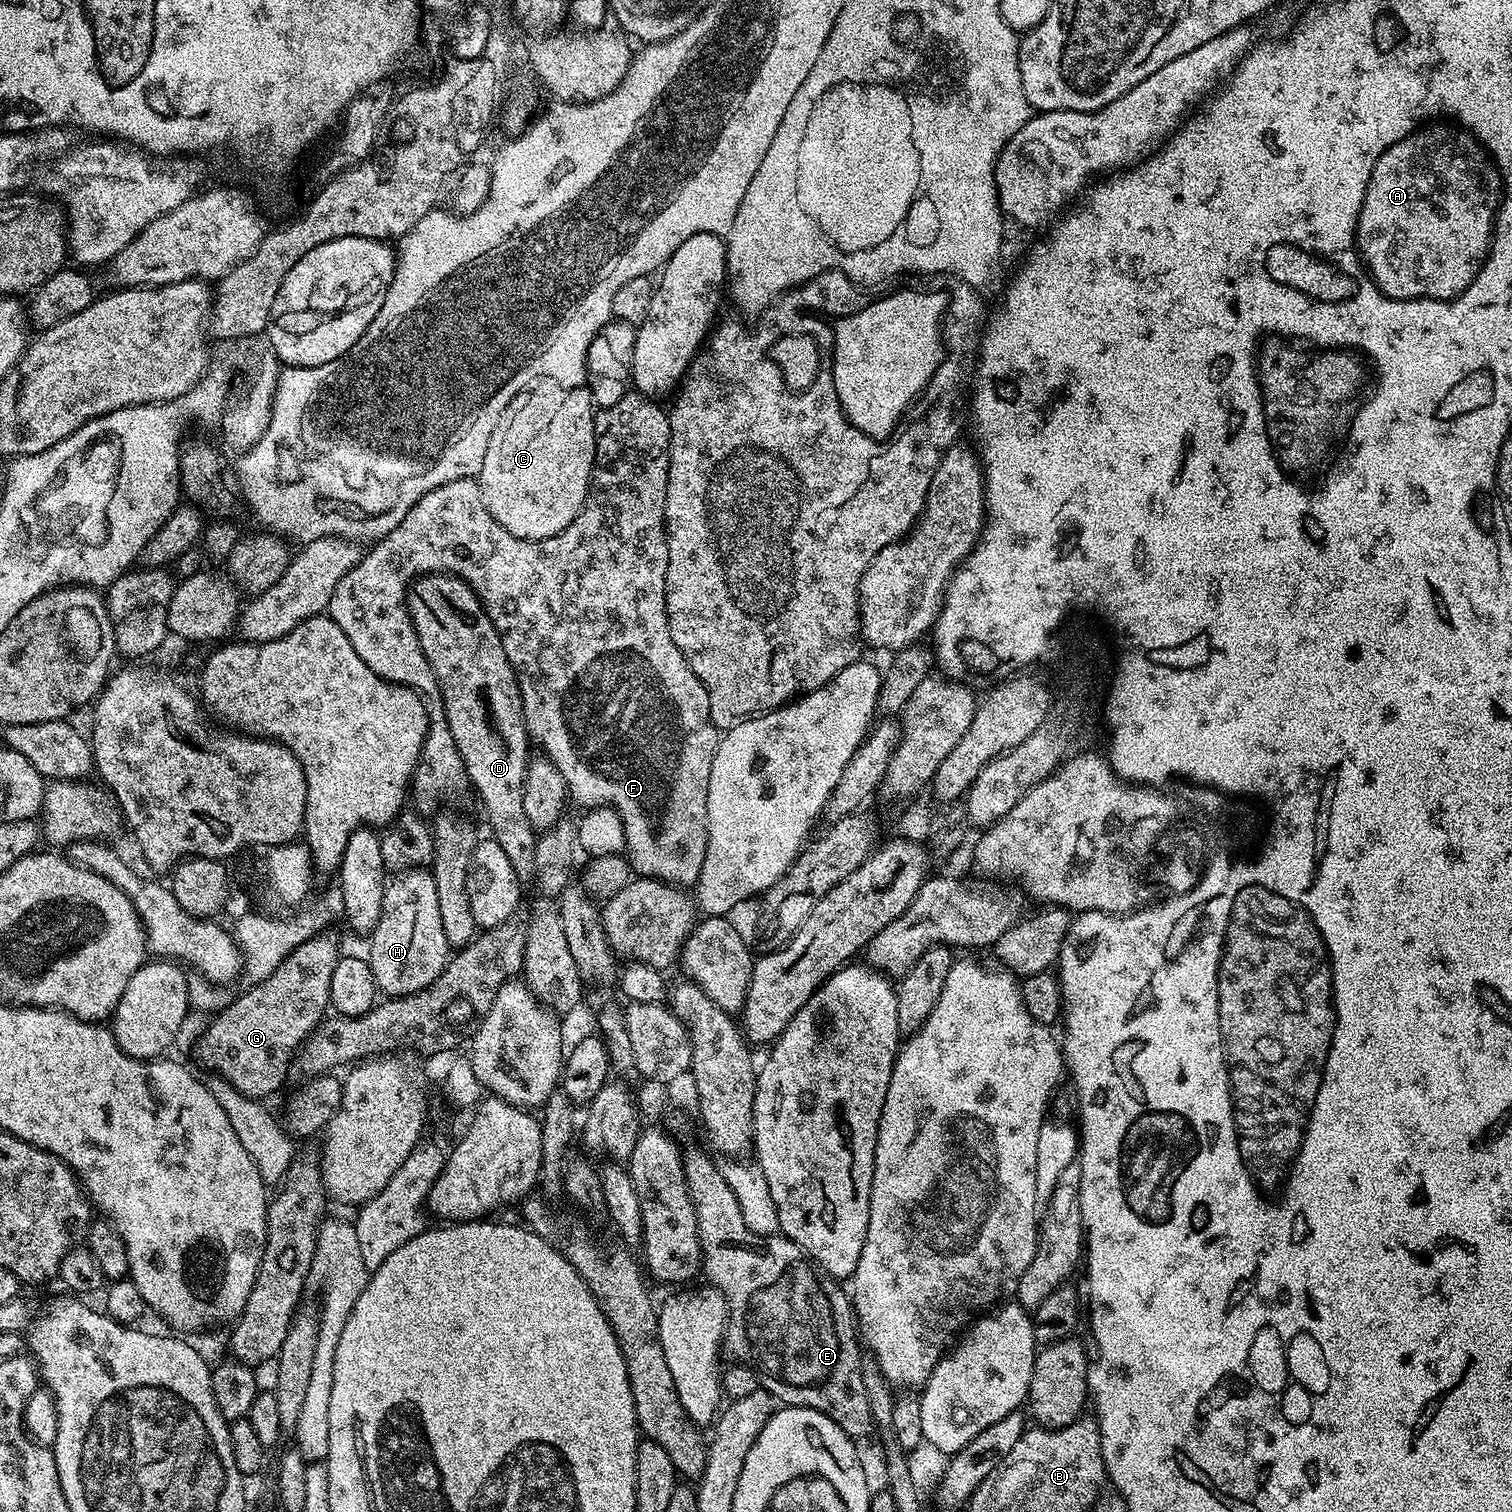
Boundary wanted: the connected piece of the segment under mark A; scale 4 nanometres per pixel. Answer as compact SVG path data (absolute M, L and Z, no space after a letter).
M1424 126L1408 135L1405 140L1399 140L1394 146L1390 146L1378 158L1374 170L1370 174L1368 189L1364 195L1364 201L1360 207L1360 217L1356 223L1354 248L1360 251L1362 259L1368 263L1370 279L1383 296L1389 296L1391 300L1454 300L1460 293L1465 292L1474 282L1474 278L1480 273L1480 267L1488 256L1488 250L1492 247L1492 229L1496 227L1496 218L1500 201L1502 199L1502 181L1500 173L1490 159L1485 147L1467 130L1461 130L1456 126L1444 126L1448 128L1432 128L1436 126Z

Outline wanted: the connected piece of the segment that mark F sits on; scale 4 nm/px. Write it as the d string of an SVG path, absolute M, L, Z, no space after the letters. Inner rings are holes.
M629 390L620 401L609 408L601 408L595 413L596 424L596 463L592 470L591 488L588 490L588 499L584 508L576 518L561 533L554 534L545 540L523 540L510 534L509 530L504 529L494 514L490 512L487 502L484 500L483 490L475 479L455 480L446 482L430 494L426 494L384 536L380 537L371 545L372 550L361 557L354 567L349 570L342 582L334 590L326 609L327 615L331 616L332 621L350 638L350 646L374 670L377 676L382 676L387 680L394 682L394 672L396 668L402 668L402 660L410 660L412 654L412 640L410 640L410 630L408 628L396 628L396 616L376 616L376 612L370 606L370 594L368 594L368 578L374 568L378 568L378 560L384 560L382 564L388 564L388 558L396 558L396 562L402 560L398 552L418 552L416 544L430 546L426 550L432 550L436 542L428 538L446 538L452 546L474 546L474 554L492 556L492 564L502 562L504 570L492 570L494 574L500 572L500 576L512 576L512 588L530 588L534 594L534 604L536 604L536 692L526 692L526 698L522 698L524 707L524 725L528 731L529 741L533 745L540 744L541 753L546 754L546 759L554 762L566 778L568 795L573 801L584 804L585 809L603 808L605 806L612 808L622 818L624 829L626 830L626 859L632 866L633 873L650 880L660 880L663 884L675 884L677 886L695 885L697 878L702 870L702 862L706 858L706 846L708 845L708 807L706 798L708 797L708 787L710 786L710 766L714 766L714 754L719 748L721 733L716 733L718 728L717 721L712 719L710 710L710 698L706 686L694 674L694 670L689 666L687 658L674 646L674 638L670 638L670 622L666 614L666 566L668 565L668 533L664 531L664 511L666 510L666 486L668 485L668 451L672 449L672 435L670 434L670 422L668 421L668 412L660 409L655 399L644 395L643 392ZM384 552L390 552L386 558L382 556Z

